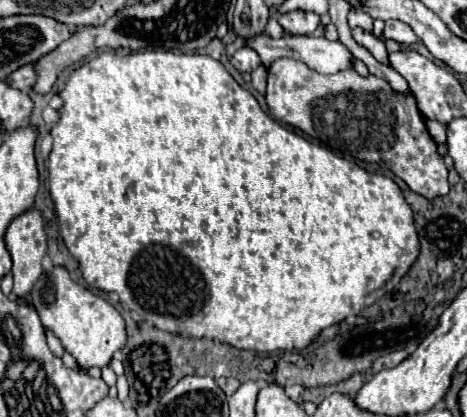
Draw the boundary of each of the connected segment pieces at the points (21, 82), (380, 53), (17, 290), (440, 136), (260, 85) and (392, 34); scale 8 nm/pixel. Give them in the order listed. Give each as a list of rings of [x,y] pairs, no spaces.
[[[32,62],[32,64],[26,64],[26,66],[22,66],[20,70],[12,72],[12,74],[10,74],[10,78],[6,78],[6,80],[8,80],[8,84],[10,84],[10,86],[16,86],[18,90],[30,92],[32,84],[36,82],[36,78],[38,78],[36,62]]]
[[[352,28],[352,36],[354,36],[354,40],[356,40],[358,44],[362,44],[378,62],[388,64],[388,60],[386,60],[386,46],[384,46],[384,42],[382,42],[380,38],[376,38],[372,32],[366,32],[366,30],[362,30],[362,28]]]
[[[30,208],[16,216],[6,230],[6,248],[12,256],[14,294],[24,296],[42,274],[42,256],[46,254],[46,232],[42,212]]]
[[[426,120],[426,126],[428,126],[430,136],[432,136],[438,144],[442,144],[442,142],[446,140],[446,126],[444,126],[442,122],[438,122],[438,120]]]
[[[262,64],[252,72],[252,86],[254,86],[260,94],[264,94],[264,90],[266,90],[266,68],[264,68]]]
[[[388,20],[386,28],[384,28],[384,36],[392,38],[392,40],[396,40],[400,44],[406,44],[406,46],[414,44],[418,40],[416,34],[412,32],[412,28],[408,24],[400,22],[400,20]]]

